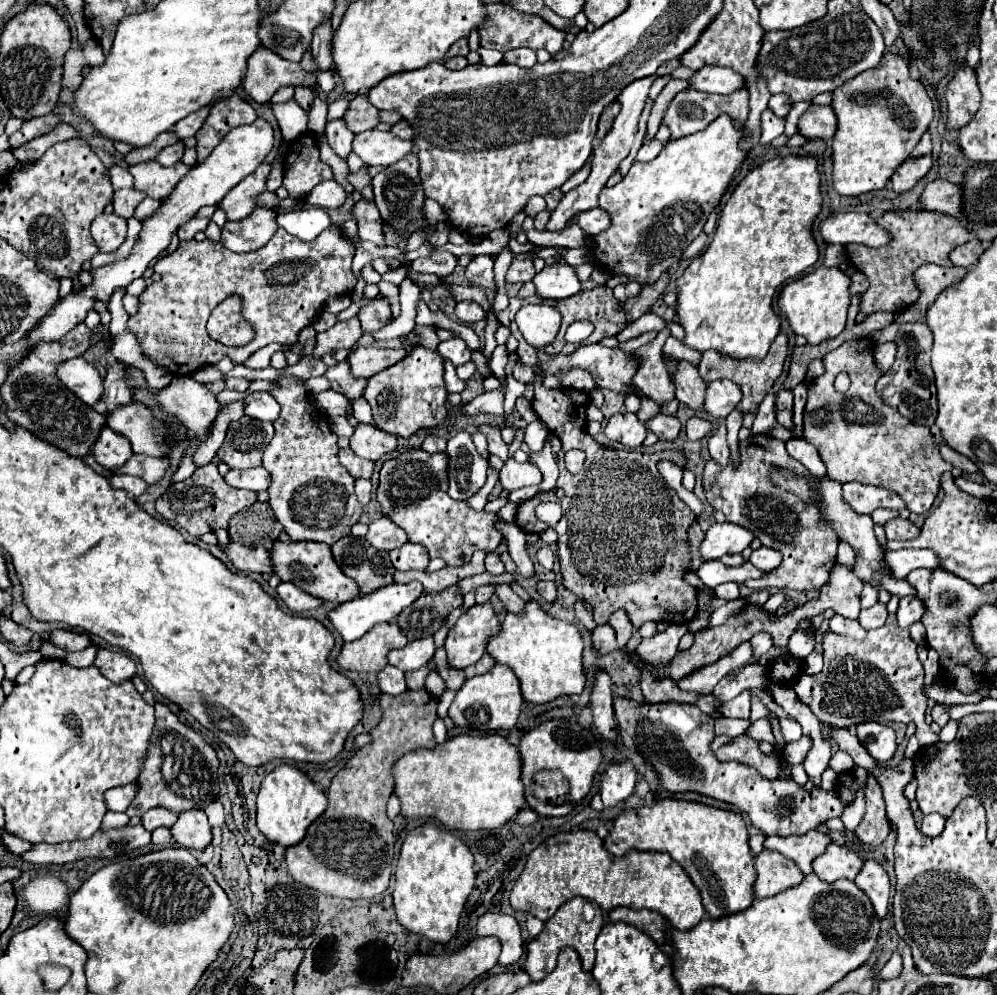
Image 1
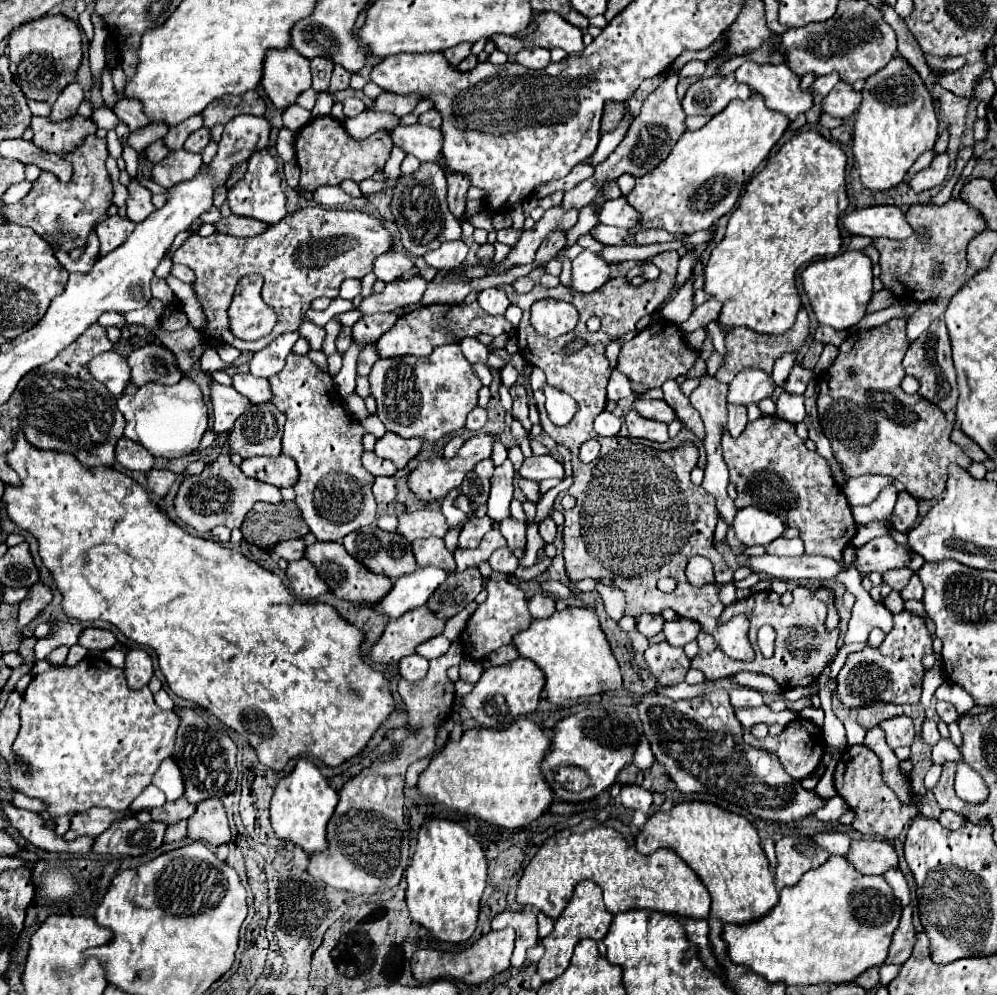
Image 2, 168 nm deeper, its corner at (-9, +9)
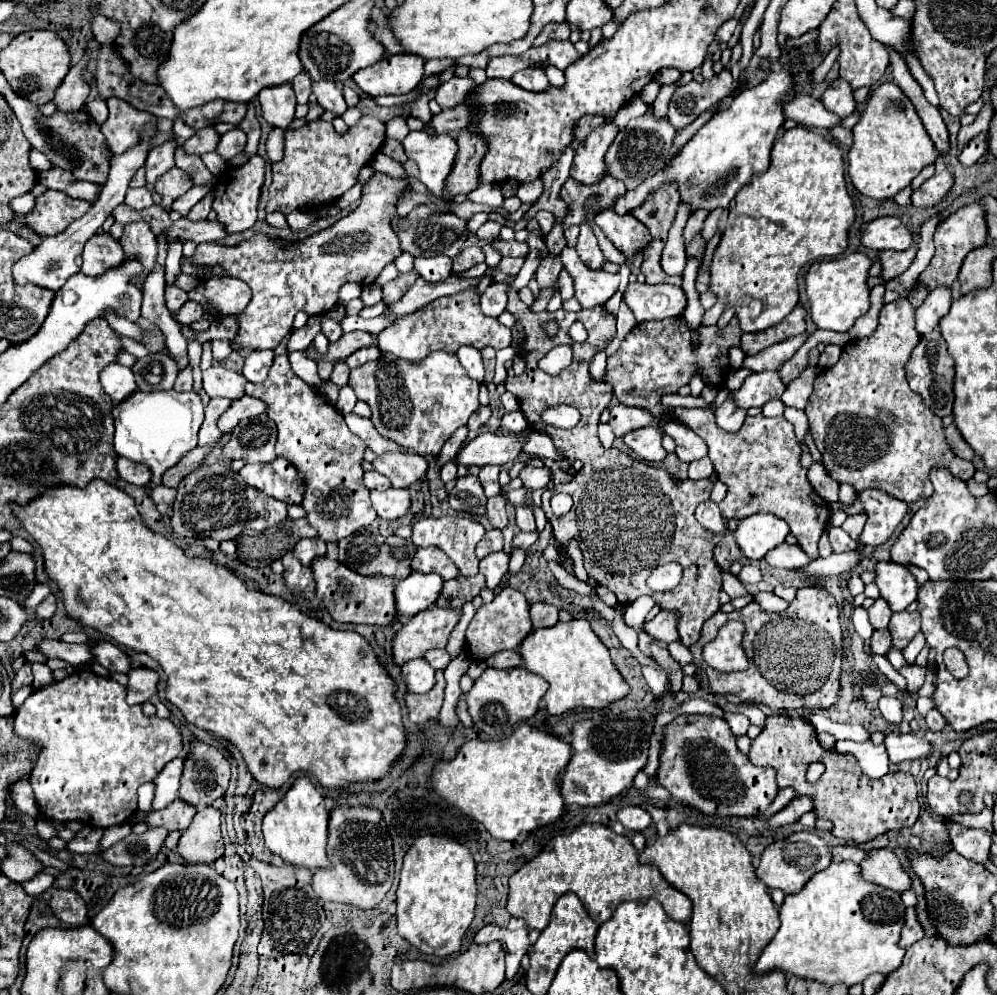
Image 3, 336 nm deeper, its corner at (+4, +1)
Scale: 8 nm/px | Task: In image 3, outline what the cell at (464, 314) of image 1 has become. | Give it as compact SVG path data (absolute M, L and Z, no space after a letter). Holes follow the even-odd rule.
M493 283L489 285L489 289L481 295L481 311L487 317L499 317L505 311L505 303L507 303L507 287L503 283Z

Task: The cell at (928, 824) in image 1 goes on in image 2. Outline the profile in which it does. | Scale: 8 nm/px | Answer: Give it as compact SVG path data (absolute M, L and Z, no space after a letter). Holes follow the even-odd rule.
M942 811L942 815L938 817L938 821L940 821L940 825L944 825L946 829L960 829L960 827L966 825L966 817L956 815L956 813L952 813L952 811Z

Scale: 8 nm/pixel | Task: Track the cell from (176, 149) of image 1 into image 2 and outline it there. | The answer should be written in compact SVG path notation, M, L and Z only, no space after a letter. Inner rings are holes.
M202 127L202 129L194 131L194 133L186 139L184 149L186 149L186 151L192 151L192 153L202 153L208 143L210 143L210 129Z

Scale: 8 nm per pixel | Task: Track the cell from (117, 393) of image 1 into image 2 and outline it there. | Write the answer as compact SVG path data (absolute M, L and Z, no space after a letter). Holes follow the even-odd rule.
M150 343L140 347L128 355L128 363L132 367L132 383L162 383L174 385L182 379L182 371L172 351L168 351L160 343Z

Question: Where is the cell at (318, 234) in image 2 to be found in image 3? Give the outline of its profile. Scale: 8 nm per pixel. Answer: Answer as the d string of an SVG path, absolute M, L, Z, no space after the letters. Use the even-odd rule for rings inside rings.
M375 173L363 187L359 207L331 227L297 241L273 239L257 233L235 247L199 243L193 259L181 259L181 273L209 279L213 277L211 269L219 267L225 277L237 277L253 287L253 297L245 311L231 315L237 321L237 333L231 339L231 347L237 351L275 349L289 333L297 311L305 311L309 315L327 313L335 307L337 293L343 283L353 281L359 285L371 285L379 271L401 255L399 239L389 221L395 215L395 201L403 189L407 189L405 181Z

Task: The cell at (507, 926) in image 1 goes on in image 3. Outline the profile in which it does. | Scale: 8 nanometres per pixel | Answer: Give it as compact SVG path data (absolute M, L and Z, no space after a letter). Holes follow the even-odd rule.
M485 925L477 935L475 943L491 943L499 941L505 951L505 961L507 961L507 979L513 979L523 955L529 951L529 931L527 927L509 931L507 927L499 925Z

